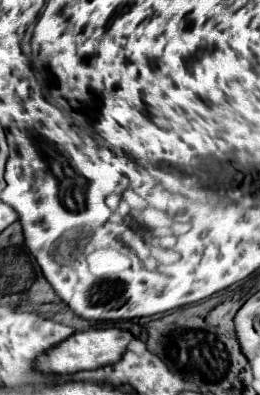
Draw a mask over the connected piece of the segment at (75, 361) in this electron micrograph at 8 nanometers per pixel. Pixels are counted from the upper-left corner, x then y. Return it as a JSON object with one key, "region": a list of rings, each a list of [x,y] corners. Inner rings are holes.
{"region":[[[88,329],[70,335],[62,345],[54,345],[46,357],[38,357],[38,369],[42,369],[44,375],[72,375],[84,369],[98,369],[110,363],[116,363],[122,353],[126,351],[126,345],[132,341],[132,335],[122,329]]]}

